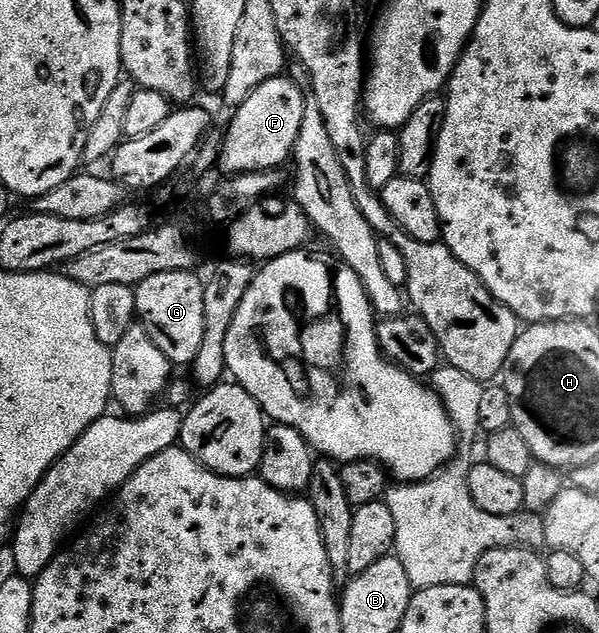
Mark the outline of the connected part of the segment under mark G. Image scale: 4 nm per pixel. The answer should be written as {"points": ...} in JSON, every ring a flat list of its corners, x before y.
{"points":[[190,270,157,272,157,276,149,276,134,287,138,325,149,332,149,340,153,340,176,367,190,367,197,352,201,352,201,340,205,340,205,282,197,275]]}

